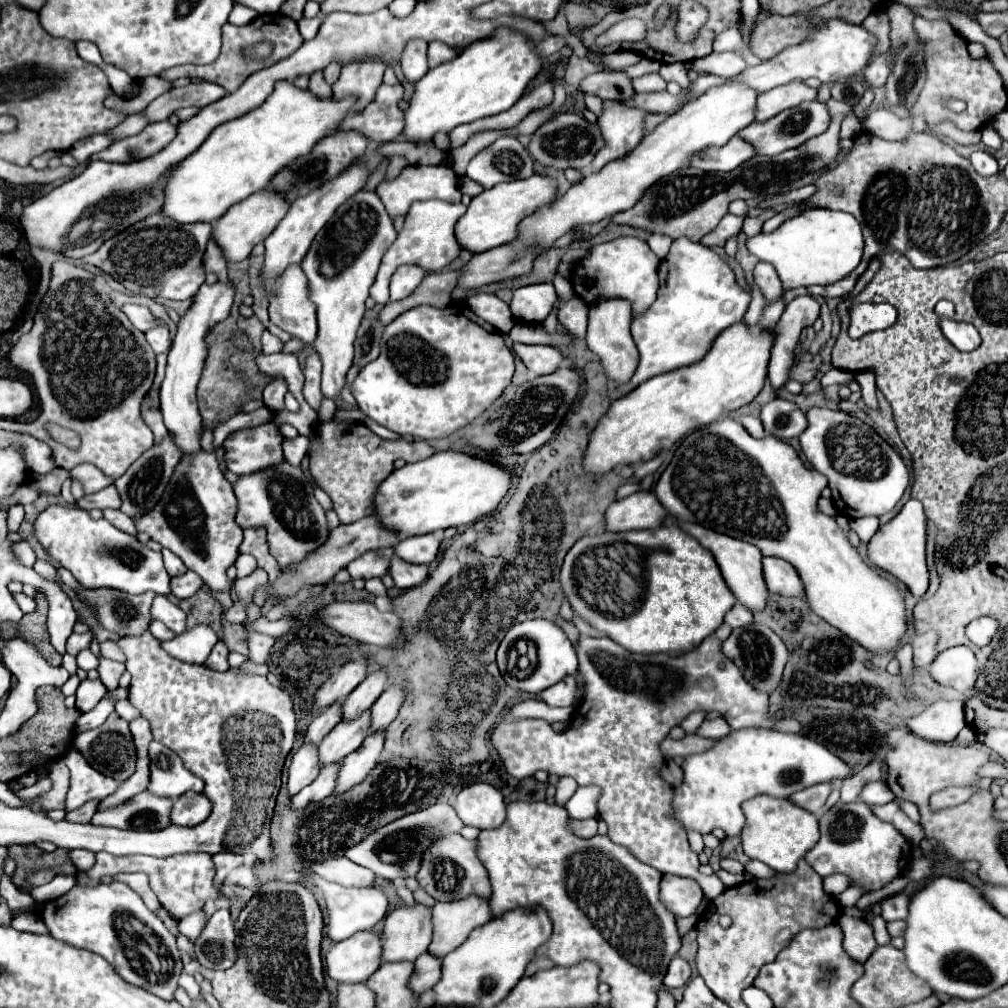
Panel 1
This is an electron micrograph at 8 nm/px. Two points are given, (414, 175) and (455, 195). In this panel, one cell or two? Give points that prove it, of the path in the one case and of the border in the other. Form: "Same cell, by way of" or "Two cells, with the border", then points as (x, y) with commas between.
Same cell, by way of (434, 180)

